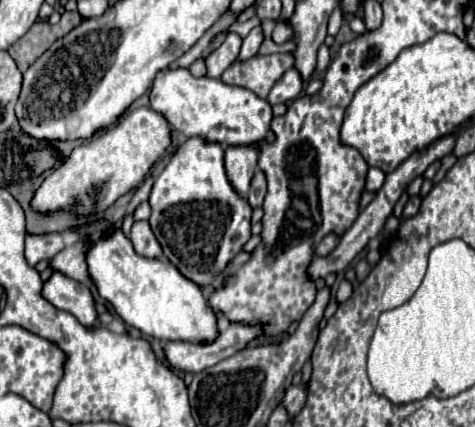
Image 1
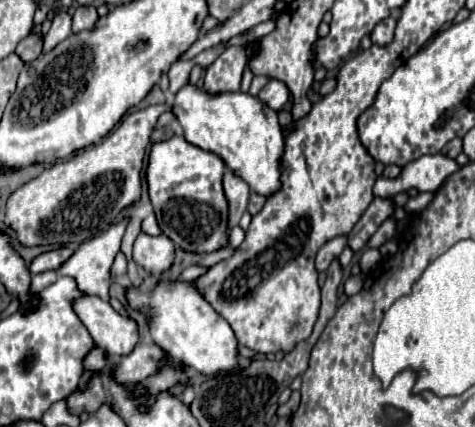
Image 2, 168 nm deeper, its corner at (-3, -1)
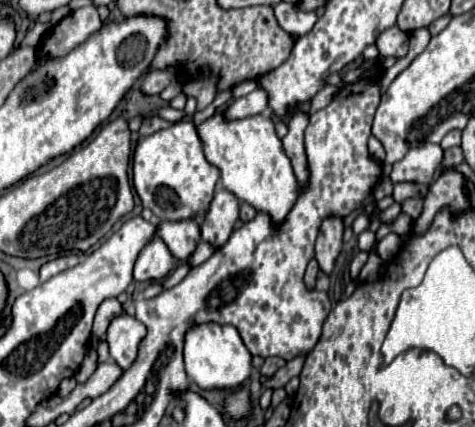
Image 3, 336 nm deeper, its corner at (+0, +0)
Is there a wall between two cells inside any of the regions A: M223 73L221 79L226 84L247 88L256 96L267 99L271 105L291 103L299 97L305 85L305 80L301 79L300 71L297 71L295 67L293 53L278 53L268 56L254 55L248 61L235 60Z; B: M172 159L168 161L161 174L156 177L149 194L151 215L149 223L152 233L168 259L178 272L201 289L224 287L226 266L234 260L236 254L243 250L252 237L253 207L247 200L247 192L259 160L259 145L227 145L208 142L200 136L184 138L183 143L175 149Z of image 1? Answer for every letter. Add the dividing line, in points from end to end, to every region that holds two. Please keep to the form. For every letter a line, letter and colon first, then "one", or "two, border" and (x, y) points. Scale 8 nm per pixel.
A: two, border (295, 67), (290, 67), (272, 85), (267, 93), (267, 98)
B: two, border (225, 146), (223, 162), (227, 179), (246, 197)

